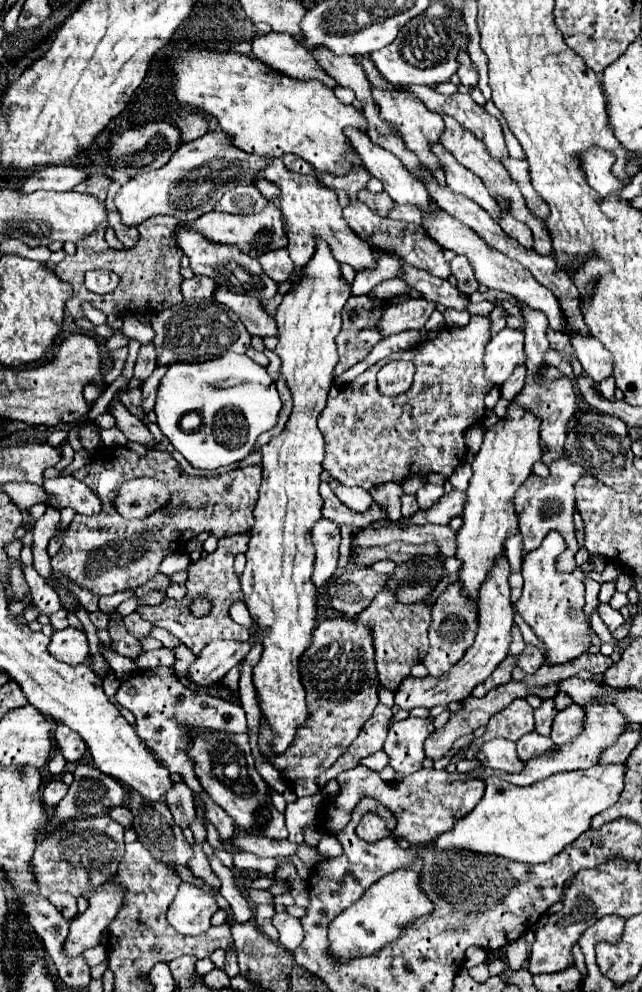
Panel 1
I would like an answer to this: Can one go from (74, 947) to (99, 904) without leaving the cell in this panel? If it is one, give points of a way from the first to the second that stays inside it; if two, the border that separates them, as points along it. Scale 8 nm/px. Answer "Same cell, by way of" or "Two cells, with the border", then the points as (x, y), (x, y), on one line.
Same cell, by way of (76, 947)

